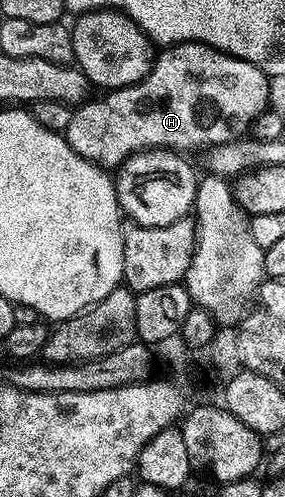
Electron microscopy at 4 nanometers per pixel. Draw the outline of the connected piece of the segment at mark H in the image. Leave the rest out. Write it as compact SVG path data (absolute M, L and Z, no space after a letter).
M180 41L176 45L161 48L155 54L152 70L136 85L107 90L106 97L112 100L112 105L108 101L88 99L73 108L70 127L64 129L62 136L78 155L82 155L82 159L92 161L105 171L115 170L124 164L125 159L144 149L207 151L213 145L239 141L264 111L266 113L269 108L269 80L268 74L254 67L254 63L246 63L231 57L229 53L223 53L221 49L197 41Z

